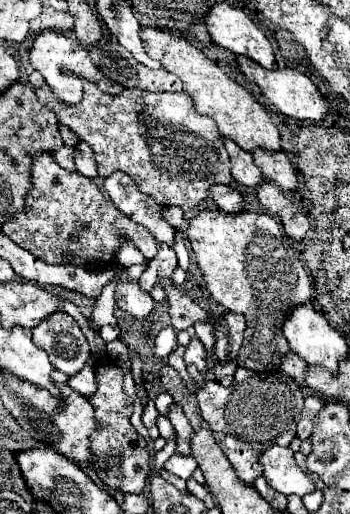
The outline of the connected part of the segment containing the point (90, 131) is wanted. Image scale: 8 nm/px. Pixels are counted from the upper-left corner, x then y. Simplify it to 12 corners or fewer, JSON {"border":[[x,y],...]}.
{"border":[[48,85],[42,107],[96,153],[100,177],[188,213],[232,183],[216,123],[186,93]]}

